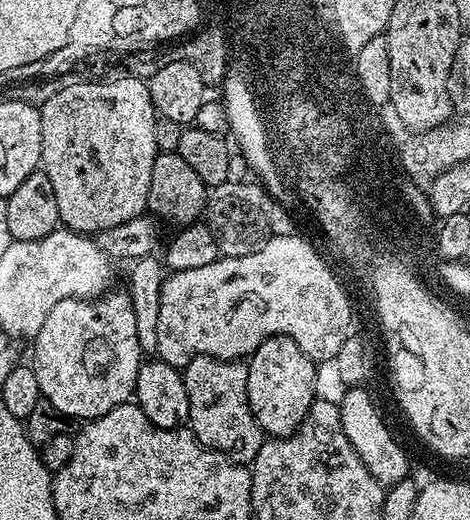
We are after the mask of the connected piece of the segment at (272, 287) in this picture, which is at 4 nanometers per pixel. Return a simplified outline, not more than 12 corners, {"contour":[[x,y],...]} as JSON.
{"contour":[[313,243],[169,273],[159,361],[292,338],[331,363],[353,303]]}

